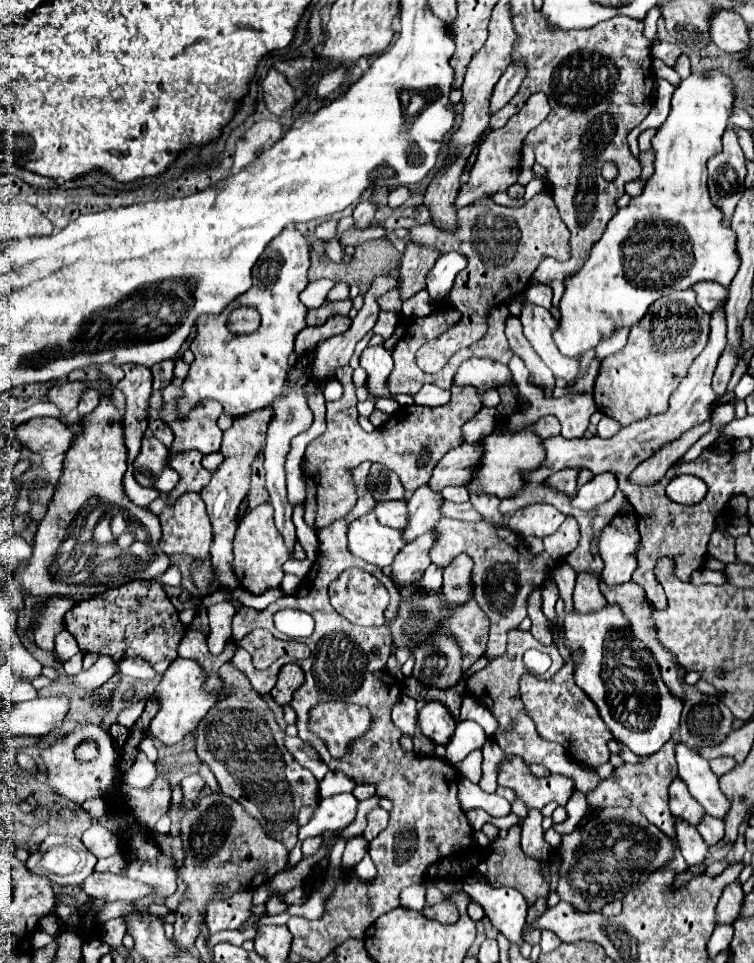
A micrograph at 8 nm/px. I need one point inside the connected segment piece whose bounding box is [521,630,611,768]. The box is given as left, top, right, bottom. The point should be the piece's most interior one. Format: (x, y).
(559, 708)

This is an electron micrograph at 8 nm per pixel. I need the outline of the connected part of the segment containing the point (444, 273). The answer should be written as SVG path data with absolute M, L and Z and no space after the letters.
M447 252L443 254L435 266L427 274L427 292L433 300L439 300L447 296L447 292L453 286L453 280L457 272L461 272L467 264L467 256L461 256L461 252Z

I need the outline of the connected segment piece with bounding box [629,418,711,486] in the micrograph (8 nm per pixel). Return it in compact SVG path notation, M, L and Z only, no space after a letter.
M711 418L707 420L707 424L691 428L685 436L679 436L677 440L673 440L673 444L665 444L665 448L661 448L661 452L657 452L657 456L651 456L649 460L641 462L633 470L633 476L629 476L629 482L641 484L641 486L661 482L661 478L665 476L669 466L673 466L677 462L677 458L681 458L709 430L711 430Z

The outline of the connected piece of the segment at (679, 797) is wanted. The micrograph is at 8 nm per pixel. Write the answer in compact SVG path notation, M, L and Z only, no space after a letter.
M675 778L673 784L669 784L669 810L673 816L683 818L689 824L697 824L705 814L701 804L689 794L687 786L679 778Z

